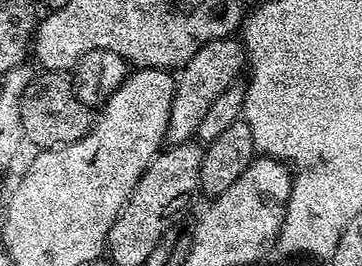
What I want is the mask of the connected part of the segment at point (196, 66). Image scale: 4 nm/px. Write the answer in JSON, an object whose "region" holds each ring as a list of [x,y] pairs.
{"region":[[[239,39],[211,40],[202,45],[198,54],[190,58],[176,76],[176,90],[170,106],[170,122],[164,134],[169,145],[189,143],[196,136],[202,117],[208,113],[210,106],[231,84],[241,79],[240,71],[246,68],[246,49]]]}

